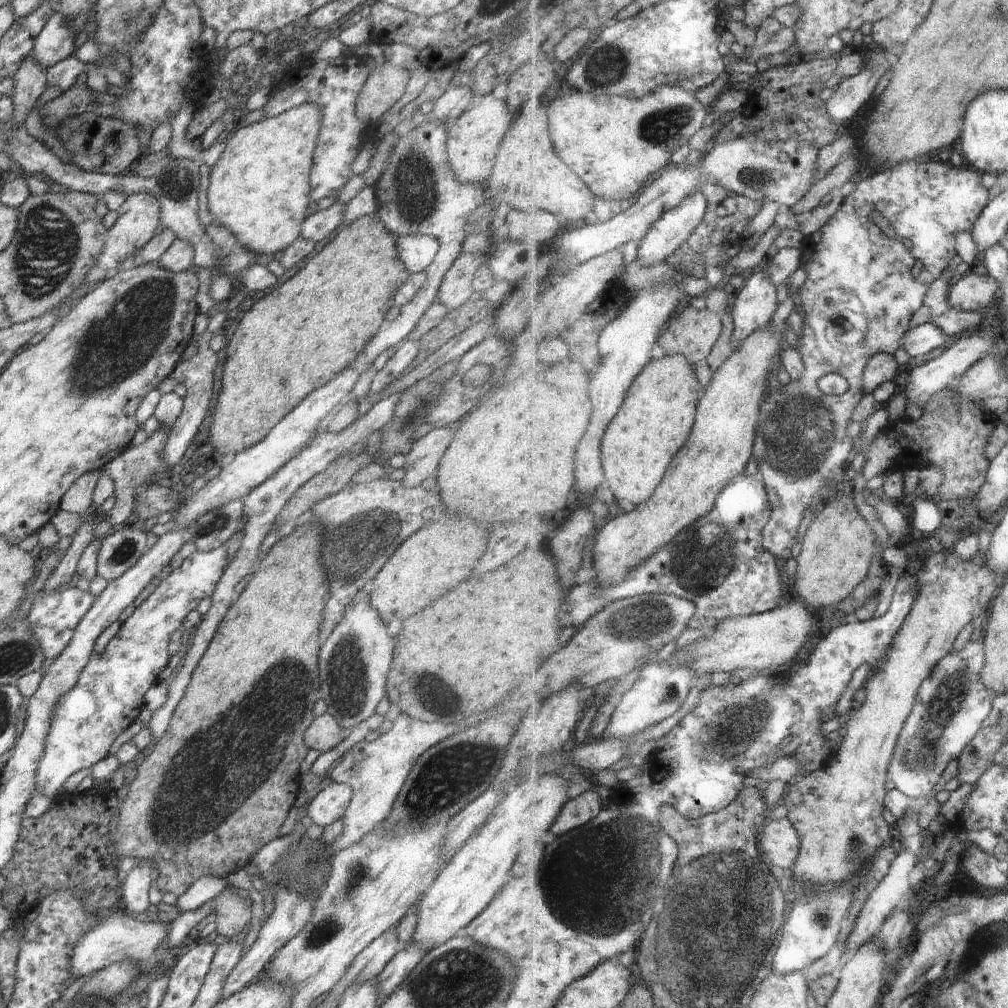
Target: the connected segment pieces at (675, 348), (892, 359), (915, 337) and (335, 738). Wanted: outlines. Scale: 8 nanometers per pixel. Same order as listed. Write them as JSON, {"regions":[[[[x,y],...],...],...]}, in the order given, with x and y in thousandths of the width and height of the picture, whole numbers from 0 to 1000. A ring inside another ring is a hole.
{"regions":[[[[681,302],[665,319],[653,341],[661,347],[661,351],[681,351],[687,361],[703,357],[712,337],[719,330],[717,312],[702,306],[690,308]],[[688,333],[692,333],[694,343],[687,347]]],[[[870,351],[863,357],[857,374],[858,391],[866,391],[880,379],[887,379],[892,373],[895,363],[886,351]]],[[[925,319],[904,325],[896,344],[901,347],[905,355],[908,353],[911,355],[911,353],[919,353],[925,347],[938,343],[942,339],[946,339],[946,335],[942,335],[937,325],[933,325],[931,321]]],[[[324,706],[313,711],[302,729],[306,742],[318,747],[335,740],[343,730],[337,718]]]]}

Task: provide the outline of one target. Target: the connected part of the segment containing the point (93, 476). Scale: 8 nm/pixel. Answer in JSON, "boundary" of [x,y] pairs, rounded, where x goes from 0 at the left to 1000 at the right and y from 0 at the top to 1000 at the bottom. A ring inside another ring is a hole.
{"boundary":[[[98,465],[85,468],[85,470],[81,470],[81,472],[73,476],[73,480],[62,492],[59,506],[77,510],[80,513],[85,508],[89,508],[90,503],[93,503],[91,496],[92,486],[95,484],[99,471]]]}

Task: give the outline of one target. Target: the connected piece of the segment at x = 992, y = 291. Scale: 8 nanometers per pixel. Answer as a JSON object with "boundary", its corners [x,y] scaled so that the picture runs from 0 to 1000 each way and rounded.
{"boundary":[[[961,269],[945,280],[942,301],[944,305],[956,309],[982,306],[990,288],[993,288],[993,282],[988,276]]]}

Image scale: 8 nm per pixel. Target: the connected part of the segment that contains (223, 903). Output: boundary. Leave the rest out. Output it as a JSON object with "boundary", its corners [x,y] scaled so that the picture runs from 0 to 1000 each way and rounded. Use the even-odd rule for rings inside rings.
{"boundary":[[[224,882],[214,891],[212,915],[216,926],[231,932],[240,930],[240,923],[249,917],[248,892],[240,892],[234,884]]]}

